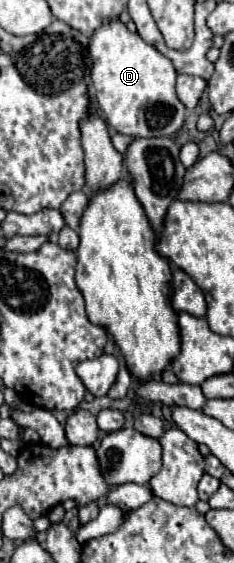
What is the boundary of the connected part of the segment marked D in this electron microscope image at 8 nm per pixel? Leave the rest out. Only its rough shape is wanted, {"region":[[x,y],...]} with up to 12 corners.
{"region":[[120,20],[90,38],[108,126],[152,138],[182,128],[176,70]]}

